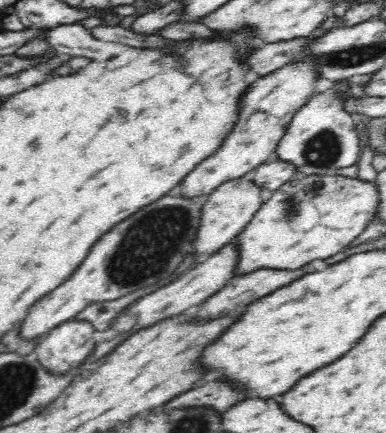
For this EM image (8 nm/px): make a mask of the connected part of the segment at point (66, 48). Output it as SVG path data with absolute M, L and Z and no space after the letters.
M80 21L54 27L49 32L49 41L60 57L82 56L90 60L102 60L118 54L118 44L100 42Z

